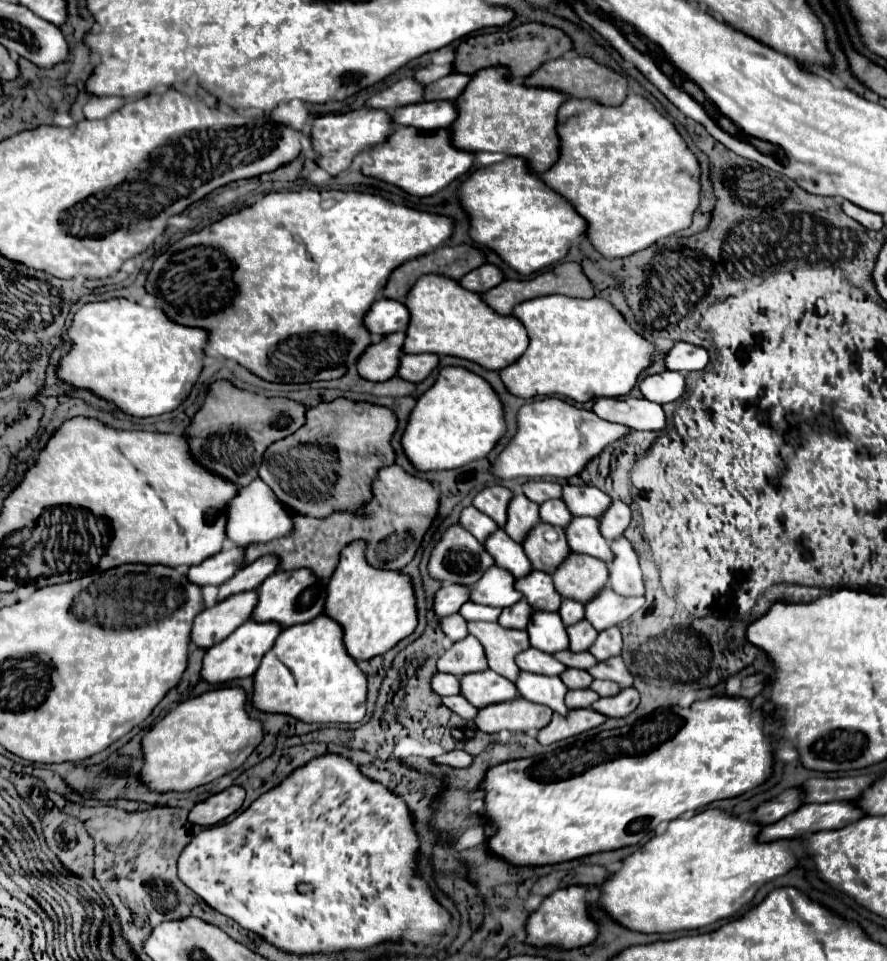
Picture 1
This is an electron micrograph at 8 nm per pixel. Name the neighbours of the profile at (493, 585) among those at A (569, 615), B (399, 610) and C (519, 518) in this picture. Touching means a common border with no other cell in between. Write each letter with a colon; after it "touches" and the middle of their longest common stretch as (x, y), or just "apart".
A: apart
B: apart
C: apart

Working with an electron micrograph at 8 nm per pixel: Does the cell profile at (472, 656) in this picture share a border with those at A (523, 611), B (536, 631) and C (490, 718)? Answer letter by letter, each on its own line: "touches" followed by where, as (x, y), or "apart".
A: apart
B: apart
C: apart

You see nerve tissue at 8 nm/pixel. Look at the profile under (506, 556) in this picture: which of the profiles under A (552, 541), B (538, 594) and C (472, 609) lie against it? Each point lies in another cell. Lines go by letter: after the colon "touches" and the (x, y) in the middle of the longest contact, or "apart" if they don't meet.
A: touches (526, 555)
B: touches (524, 576)
C: apart

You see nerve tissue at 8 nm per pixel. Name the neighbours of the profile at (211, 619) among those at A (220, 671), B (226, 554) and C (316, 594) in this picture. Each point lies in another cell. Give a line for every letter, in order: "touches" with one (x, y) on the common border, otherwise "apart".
A: touches (228, 635)
B: touches (212, 605)
C: touches (255, 604)

